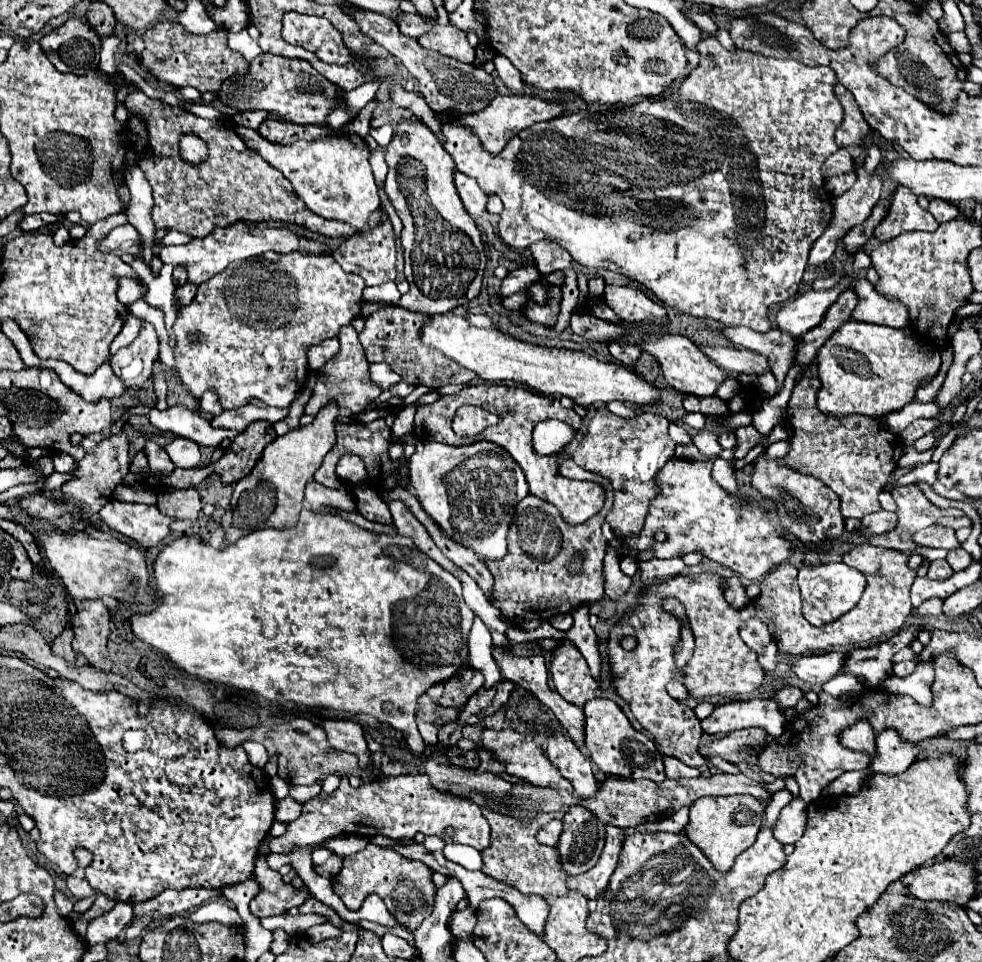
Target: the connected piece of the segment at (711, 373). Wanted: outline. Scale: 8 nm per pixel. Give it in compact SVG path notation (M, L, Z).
M667 334L665 338L653 338L649 342L641 342L643 350L653 354L659 364L661 364L661 372L667 380L669 386L673 386L675 390L683 392L683 394L693 394L693 396L715 396L715 390L719 384L723 384L727 380L727 372L721 370L715 362L711 362L703 350L699 346L695 346L689 338L685 336L673 336Z

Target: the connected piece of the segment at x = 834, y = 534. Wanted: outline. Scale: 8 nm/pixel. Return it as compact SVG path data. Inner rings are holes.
M763 454L757 458L757 468L753 474L753 486L777 504L777 518L781 526L791 532L801 542L823 542L841 538L845 534L845 520L839 510L839 498L829 486L821 484L813 476L803 476L787 466L767 460Z

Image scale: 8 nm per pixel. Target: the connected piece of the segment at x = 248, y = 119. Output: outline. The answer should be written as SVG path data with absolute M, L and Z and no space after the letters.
M239 112L239 114L233 114L231 116L231 120L235 122L235 124L241 124L241 126L249 126L249 128L259 128L259 124L265 120L265 118L269 118L269 114L265 114L265 112Z

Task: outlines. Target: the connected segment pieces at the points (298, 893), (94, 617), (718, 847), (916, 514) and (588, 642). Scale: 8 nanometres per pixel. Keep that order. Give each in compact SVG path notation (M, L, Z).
M261 854L257 856L253 876L257 878L259 894L253 900L251 912L257 918L283 914L293 906L301 906L305 900L311 898L307 886L303 886L301 890L295 890L291 884L285 884L281 880L281 874L277 870L271 870L265 862L265 856Z
M85 600L85 610L77 612L79 626L75 628L73 648L87 656L89 664L109 672L111 662L107 658L107 640L111 634L111 618L109 610L101 600Z
M721 796L721 798L701 798L693 802L689 812L689 824L685 826L685 836L691 838L695 846L709 858L715 870L729 872L735 858L747 850L763 826L765 802L757 802L753 796Z
M895 492L895 502L899 506L897 526L891 532L881 534L881 536L865 536L865 538L869 538L869 544L887 546L887 548L895 548L895 550L911 550L911 548L915 548L915 544L911 540L903 540L903 538L909 538L917 530L931 526L933 522L937 522L937 518L946 514L953 513L954 516L957 516L954 513L959 512L959 516L965 515L960 509L942 509L931 504L923 496L923 492Z
M583 604L579 606L577 610L573 610L573 626L571 630L567 632L557 632L555 630L555 638L559 640L569 640L573 642L579 652L583 654L583 658L587 660L589 664L589 670L591 674L595 676L595 680L599 680L599 664L601 664L601 656L599 656L599 650L597 650L597 636L589 624L589 606Z

